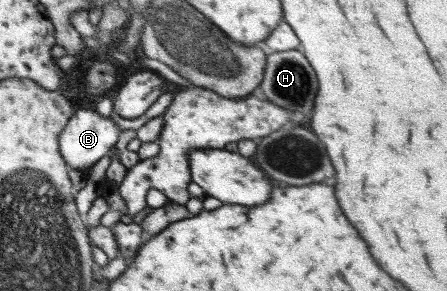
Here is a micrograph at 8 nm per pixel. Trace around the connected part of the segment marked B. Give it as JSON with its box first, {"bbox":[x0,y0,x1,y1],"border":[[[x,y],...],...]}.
{"bbox":[58,109,120,172],"border":[[[76,109],[66,122],[62,133],[58,138],[61,156],[66,165],[73,170],[83,172],[91,167],[100,158],[107,154],[111,146],[114,146],[120,130],[110,117],[100,116],[95,109]]]}

